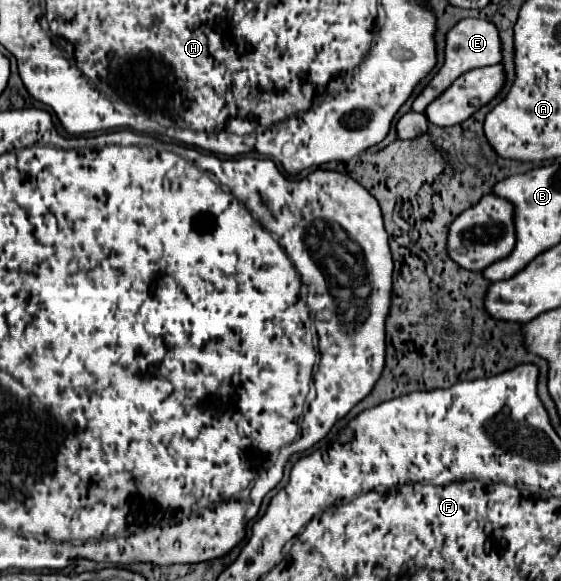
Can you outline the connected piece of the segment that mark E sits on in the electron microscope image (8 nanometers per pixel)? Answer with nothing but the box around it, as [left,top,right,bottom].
[413,19,503,111]

